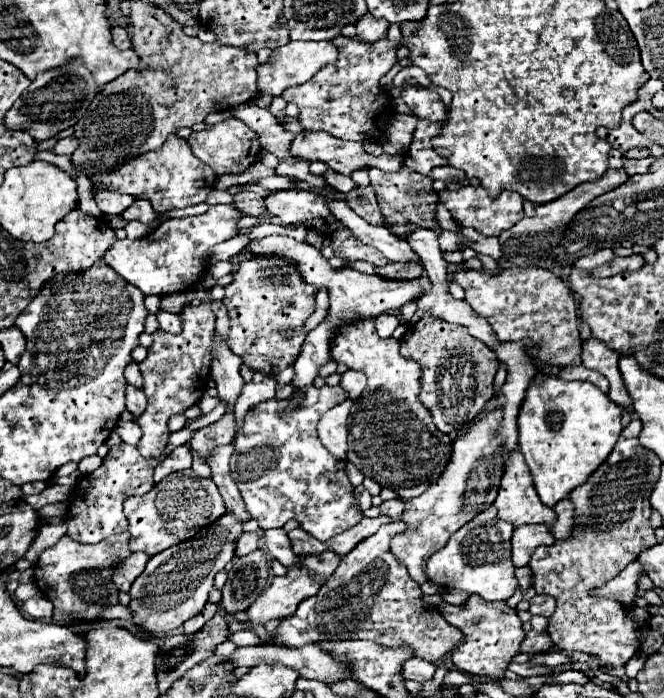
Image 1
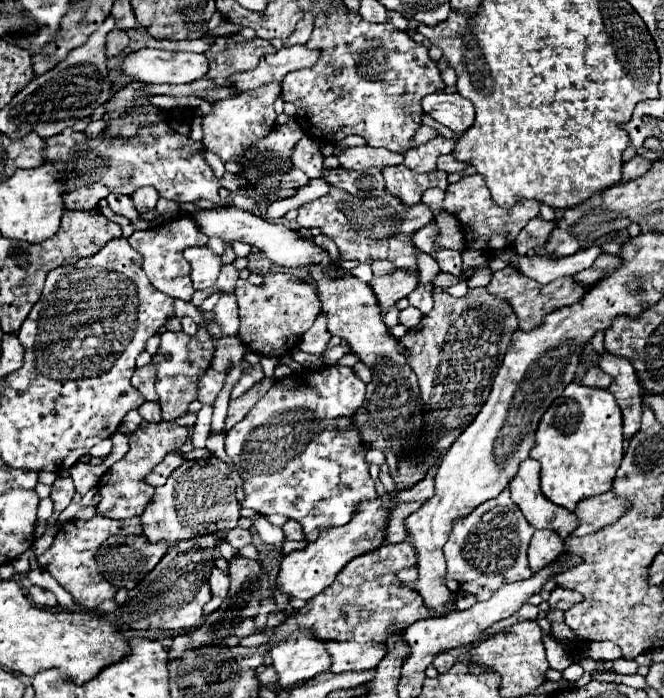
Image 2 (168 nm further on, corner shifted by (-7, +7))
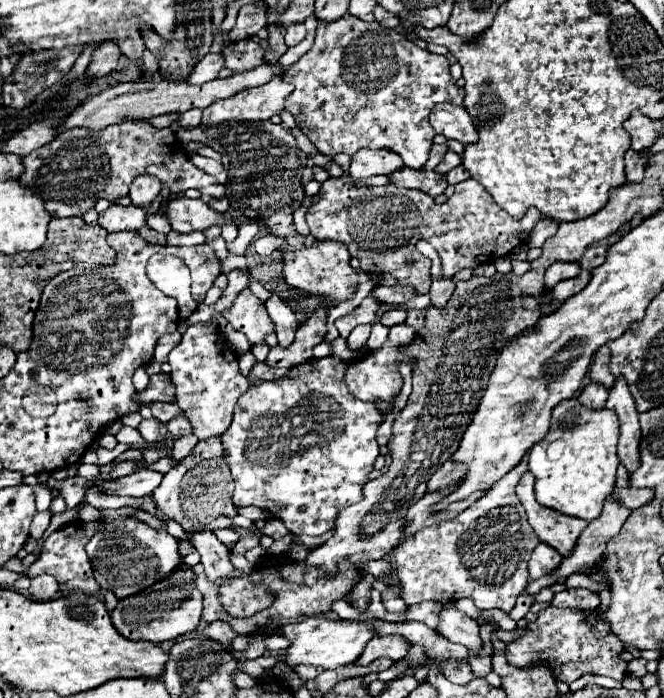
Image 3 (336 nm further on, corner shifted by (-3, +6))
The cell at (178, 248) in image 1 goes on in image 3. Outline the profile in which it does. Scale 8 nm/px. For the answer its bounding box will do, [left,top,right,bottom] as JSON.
[147,255,197,319]

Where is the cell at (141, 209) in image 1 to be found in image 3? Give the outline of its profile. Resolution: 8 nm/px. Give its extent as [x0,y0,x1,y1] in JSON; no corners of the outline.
[129,177,163,207]

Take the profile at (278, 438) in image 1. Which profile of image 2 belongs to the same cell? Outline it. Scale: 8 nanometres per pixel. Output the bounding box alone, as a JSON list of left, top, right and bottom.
[225,366,377,542]

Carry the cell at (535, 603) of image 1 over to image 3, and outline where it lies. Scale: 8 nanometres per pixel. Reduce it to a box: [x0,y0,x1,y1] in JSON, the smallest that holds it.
[551,589,601,611]

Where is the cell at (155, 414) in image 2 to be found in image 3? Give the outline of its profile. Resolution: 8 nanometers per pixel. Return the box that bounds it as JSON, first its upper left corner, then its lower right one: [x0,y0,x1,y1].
[137,419,167,445]

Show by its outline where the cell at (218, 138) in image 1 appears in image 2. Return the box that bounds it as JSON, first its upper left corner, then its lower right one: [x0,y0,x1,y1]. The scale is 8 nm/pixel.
[203,84,281,162]

